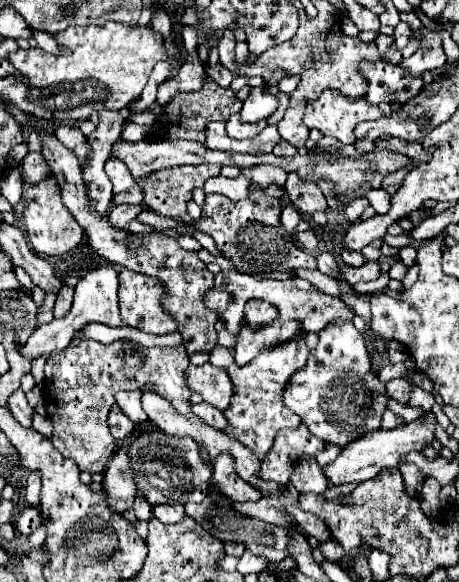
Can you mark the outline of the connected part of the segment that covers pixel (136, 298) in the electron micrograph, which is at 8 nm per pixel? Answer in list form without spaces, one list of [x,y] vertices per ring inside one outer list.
[[[119,268],[119,310],[121,319],[128,327],[139,328],[141,332],[149,334],[167,334],[177,330],[175,318],[169,318],[169,314],[163,310],[163,286],[155,282],[155,278]]]

